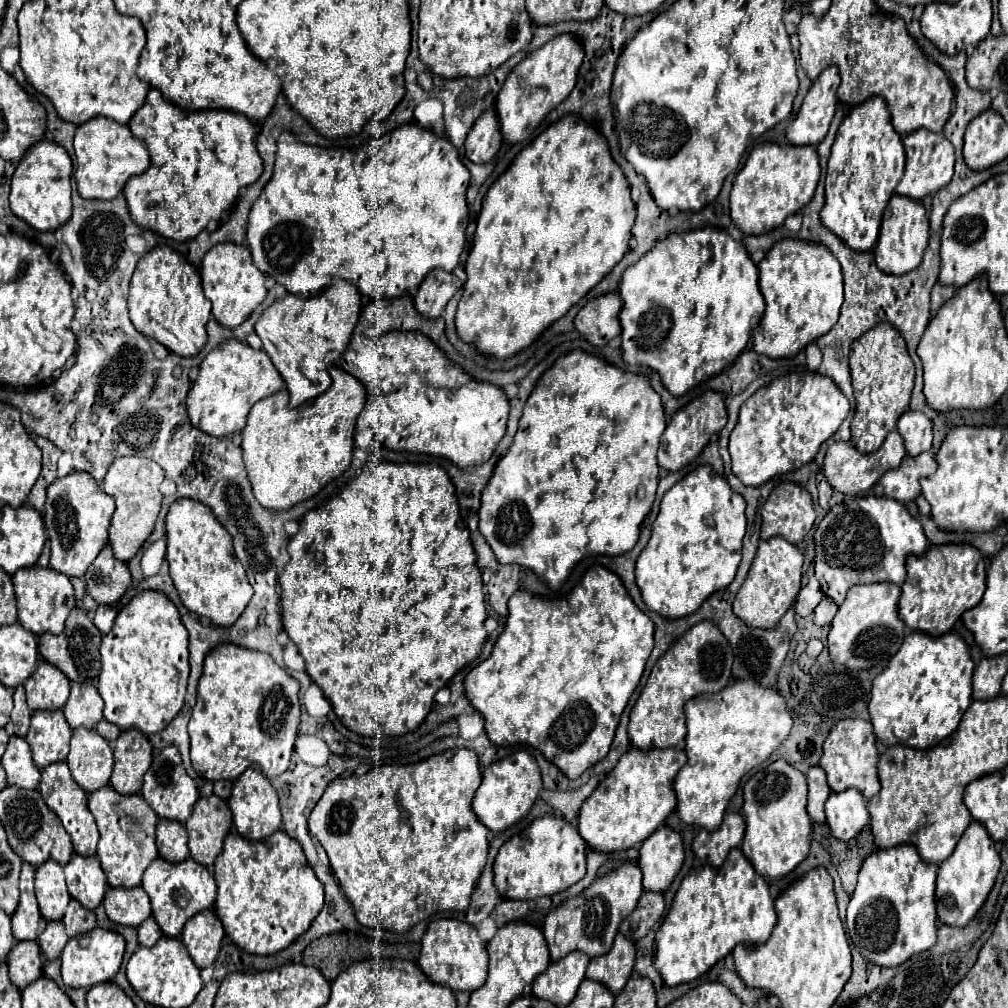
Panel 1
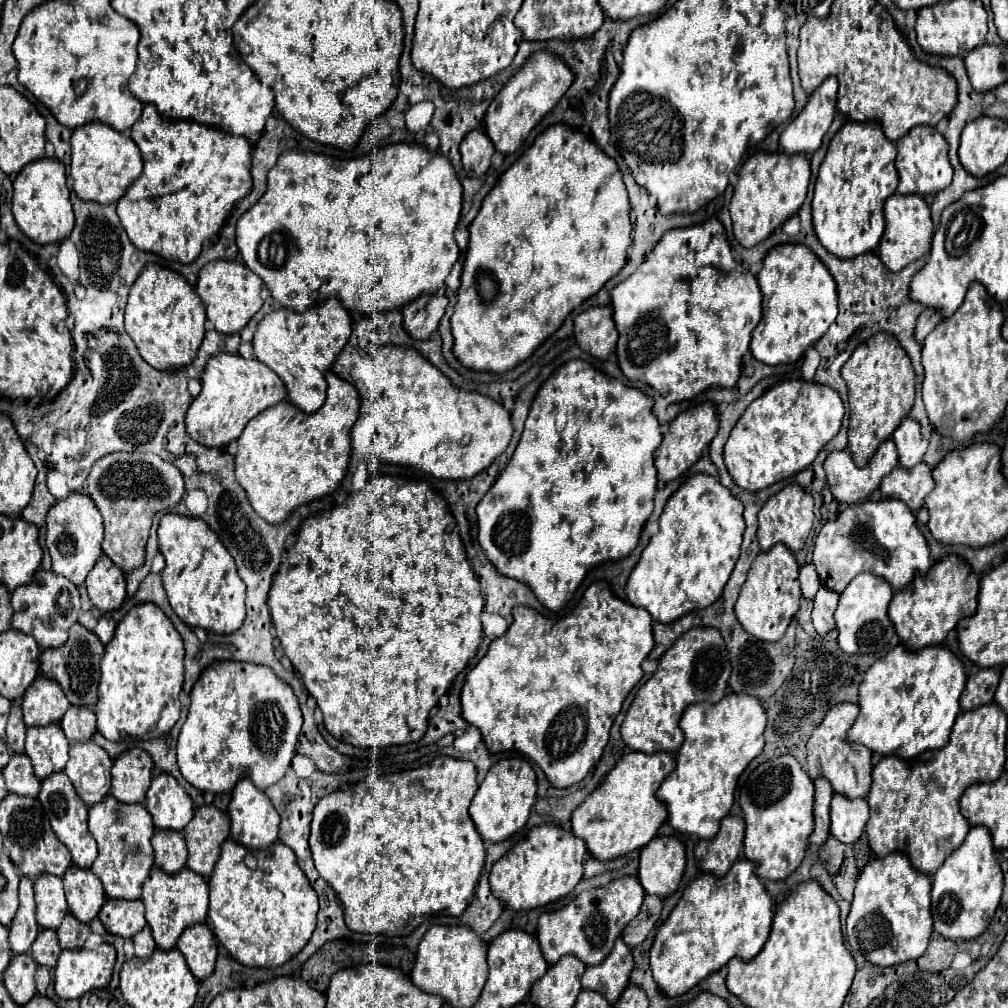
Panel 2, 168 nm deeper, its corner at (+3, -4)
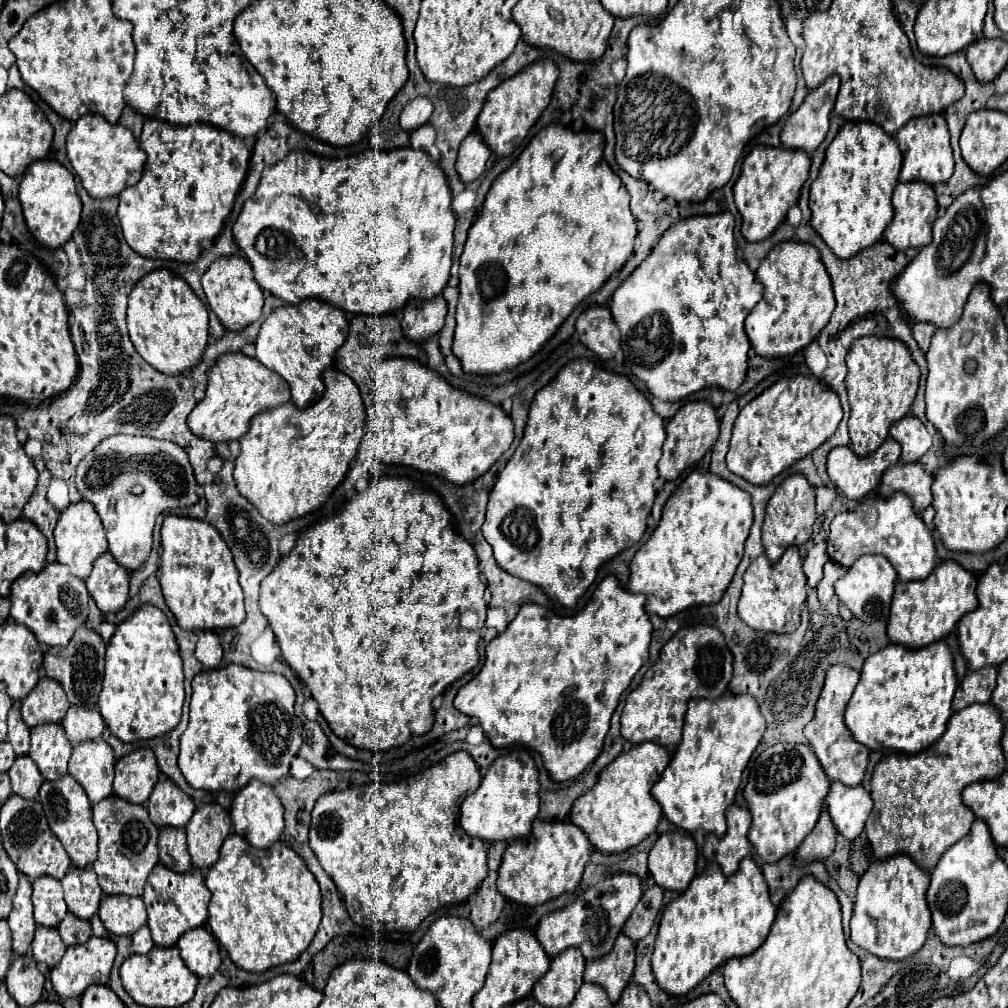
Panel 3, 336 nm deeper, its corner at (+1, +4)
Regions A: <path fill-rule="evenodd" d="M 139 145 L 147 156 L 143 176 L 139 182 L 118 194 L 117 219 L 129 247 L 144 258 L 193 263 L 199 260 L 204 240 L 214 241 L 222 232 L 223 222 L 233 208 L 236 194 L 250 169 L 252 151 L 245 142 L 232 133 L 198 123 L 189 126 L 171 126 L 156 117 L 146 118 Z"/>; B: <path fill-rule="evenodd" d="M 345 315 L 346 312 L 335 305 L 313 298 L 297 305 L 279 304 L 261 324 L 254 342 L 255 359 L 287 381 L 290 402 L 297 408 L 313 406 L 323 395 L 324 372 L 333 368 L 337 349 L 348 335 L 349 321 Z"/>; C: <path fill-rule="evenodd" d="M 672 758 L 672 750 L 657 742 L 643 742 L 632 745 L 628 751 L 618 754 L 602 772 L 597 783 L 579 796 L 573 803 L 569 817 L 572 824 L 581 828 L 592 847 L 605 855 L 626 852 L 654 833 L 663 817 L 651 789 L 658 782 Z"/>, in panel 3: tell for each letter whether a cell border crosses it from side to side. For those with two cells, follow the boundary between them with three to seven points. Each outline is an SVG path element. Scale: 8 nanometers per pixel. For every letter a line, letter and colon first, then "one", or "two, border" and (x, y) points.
A: one
B: one
C: one

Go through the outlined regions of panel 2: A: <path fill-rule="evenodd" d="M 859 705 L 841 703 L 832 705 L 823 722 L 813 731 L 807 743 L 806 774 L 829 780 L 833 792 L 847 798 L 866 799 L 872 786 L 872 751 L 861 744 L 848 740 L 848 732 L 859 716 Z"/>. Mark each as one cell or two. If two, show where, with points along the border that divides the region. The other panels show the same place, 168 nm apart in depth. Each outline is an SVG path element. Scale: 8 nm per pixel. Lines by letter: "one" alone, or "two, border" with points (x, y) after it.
A: one

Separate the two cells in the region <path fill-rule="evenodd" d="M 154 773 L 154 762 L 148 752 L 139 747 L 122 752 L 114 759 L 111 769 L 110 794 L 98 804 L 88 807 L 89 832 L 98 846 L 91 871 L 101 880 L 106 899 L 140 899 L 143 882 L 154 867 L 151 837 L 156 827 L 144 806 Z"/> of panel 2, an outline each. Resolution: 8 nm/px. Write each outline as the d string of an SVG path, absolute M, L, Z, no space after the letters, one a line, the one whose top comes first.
M139 747L128 749L114 759L110 794L124 803L144 803L154 773L154 762L148 752Z
M108 794L98 804L88 807L88 827L98 846L91 871L101 880L106 899L140 899L143 882L154 867L151 837L156 830L144 803L128 804Z

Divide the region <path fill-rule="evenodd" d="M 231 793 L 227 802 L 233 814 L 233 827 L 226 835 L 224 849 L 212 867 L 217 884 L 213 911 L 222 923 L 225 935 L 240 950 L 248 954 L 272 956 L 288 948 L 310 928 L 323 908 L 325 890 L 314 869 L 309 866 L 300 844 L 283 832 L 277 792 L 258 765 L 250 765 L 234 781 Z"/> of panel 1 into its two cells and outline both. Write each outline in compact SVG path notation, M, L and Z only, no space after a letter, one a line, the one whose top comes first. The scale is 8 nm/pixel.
M250 765L234 781L232 795L227 800L233 814L233 829L238 835L248 840L263 840L282 829L282 816L279 807L279 798L270 779L262 774L258 765Z
M232 828L224 840L223 851L213 864L212 873L217 884L213 911L222 923L225 935L248 954L272 956L288 948L310 928L325 902L322 882L309 866L300 844L286 835L283 829L277 830L266 839L255 841L239 836L238 831Z

